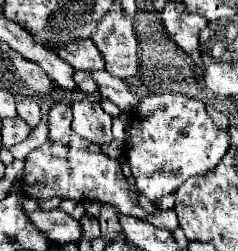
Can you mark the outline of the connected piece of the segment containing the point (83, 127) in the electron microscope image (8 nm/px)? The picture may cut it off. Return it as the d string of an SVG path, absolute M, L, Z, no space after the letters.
M77 100L73 108L73 130L85 140L101 146L113 140L111 116L99 106L99 100Z

